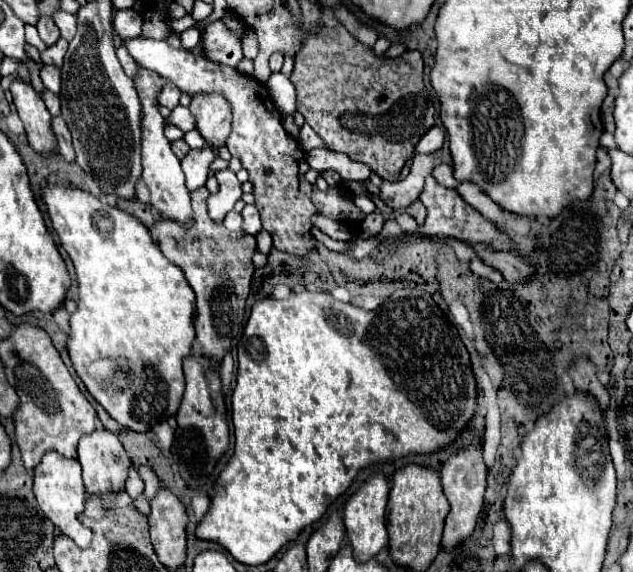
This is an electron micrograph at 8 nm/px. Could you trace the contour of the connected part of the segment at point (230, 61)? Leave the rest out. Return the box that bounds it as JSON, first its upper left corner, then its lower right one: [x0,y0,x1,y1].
[203,20,243,66]

